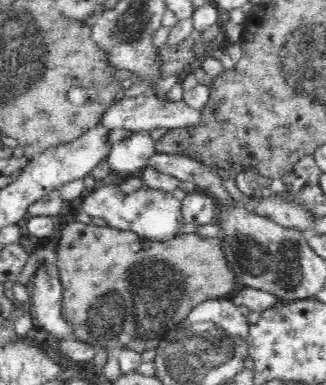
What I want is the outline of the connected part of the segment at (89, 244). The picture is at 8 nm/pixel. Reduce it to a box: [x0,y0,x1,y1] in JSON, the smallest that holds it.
[54,220,238,352]

